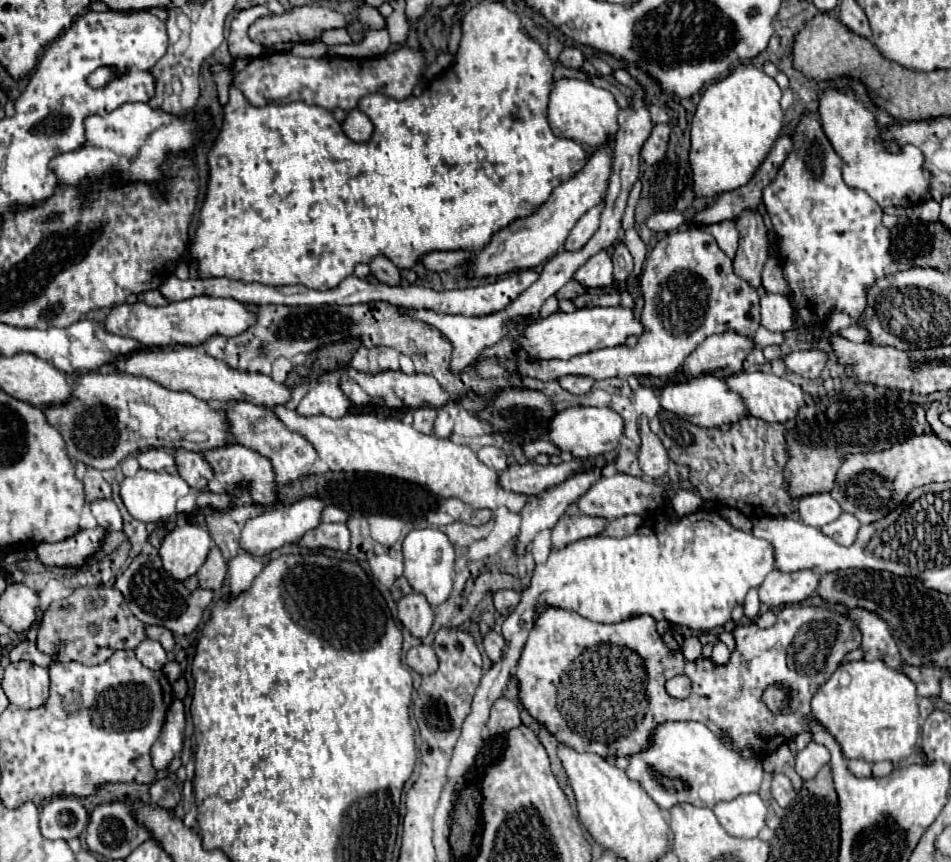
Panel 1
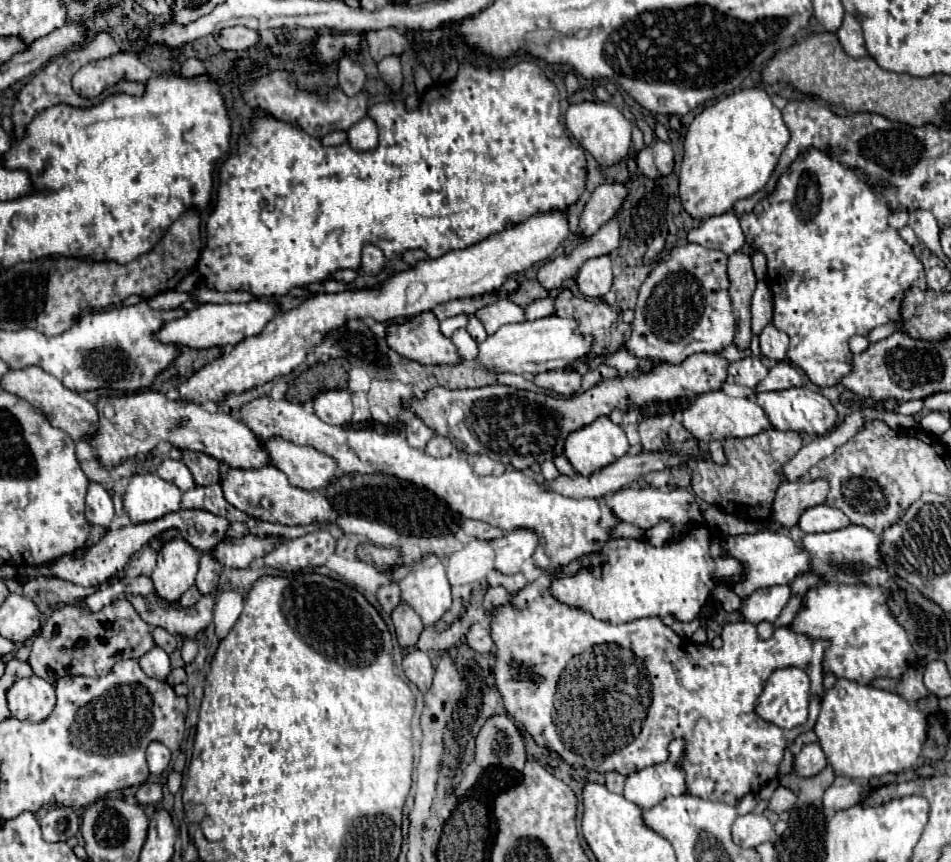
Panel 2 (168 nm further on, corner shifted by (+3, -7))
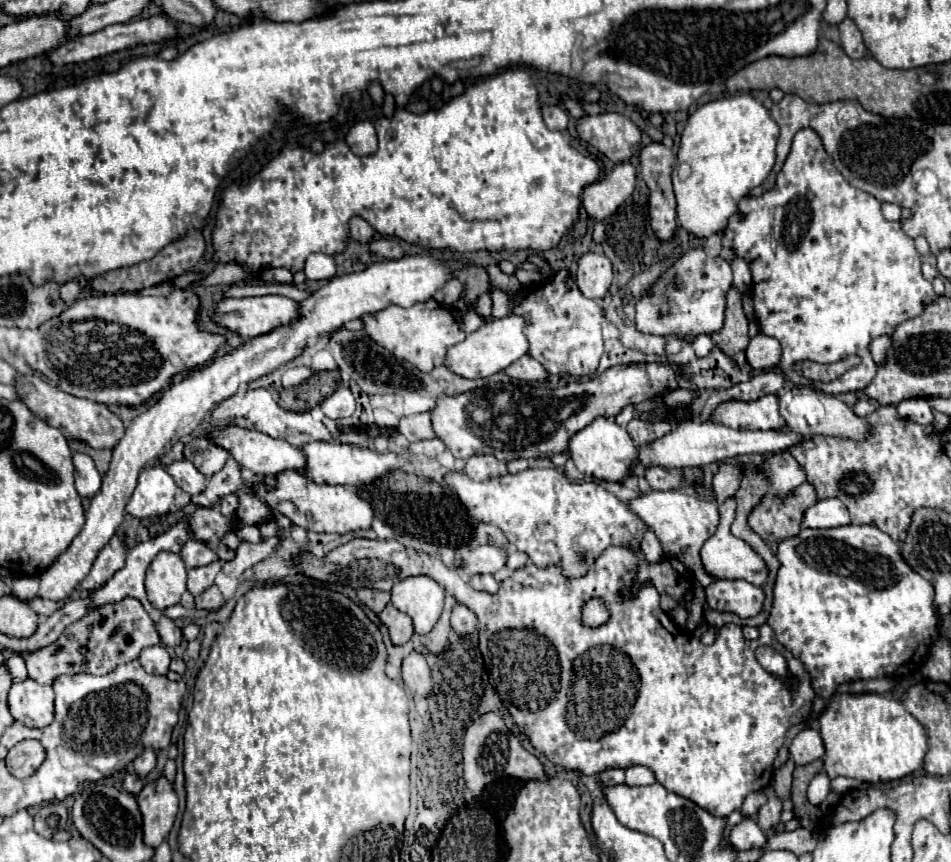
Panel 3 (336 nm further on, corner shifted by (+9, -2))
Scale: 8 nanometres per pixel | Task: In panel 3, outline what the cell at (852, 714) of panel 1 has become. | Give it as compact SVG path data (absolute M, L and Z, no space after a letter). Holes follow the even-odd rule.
M890 693L834 694L820 714L818 724L826 748L824 768L830 778L848 776L874 784L898 780L922 766L926 754L924 726Z

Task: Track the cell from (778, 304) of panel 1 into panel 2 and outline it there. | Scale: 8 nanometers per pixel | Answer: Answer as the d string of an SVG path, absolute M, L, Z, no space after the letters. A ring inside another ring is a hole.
M766 325L760 335L760 351L764 357L774 361L784 361L788 351L788 337L786 333L778 331L774 325Z

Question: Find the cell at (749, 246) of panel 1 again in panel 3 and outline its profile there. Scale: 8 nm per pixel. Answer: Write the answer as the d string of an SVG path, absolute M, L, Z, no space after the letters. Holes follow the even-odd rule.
M732 286L728 290L728 300L726 300L726 320L720 332L712 334L714 344L728 354L732 360L738 362L742 370L748 370L746 362L746 346L748 346L748 320L742 310L742 292Z

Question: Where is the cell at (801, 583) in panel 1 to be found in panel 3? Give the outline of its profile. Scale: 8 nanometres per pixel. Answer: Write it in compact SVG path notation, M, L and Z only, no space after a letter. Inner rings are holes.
M716 580L712 588L706 588L706 606L718 612L732 612L738 614L740 618L750 618L762 610L762 604L764 604L764 590L746 580Z

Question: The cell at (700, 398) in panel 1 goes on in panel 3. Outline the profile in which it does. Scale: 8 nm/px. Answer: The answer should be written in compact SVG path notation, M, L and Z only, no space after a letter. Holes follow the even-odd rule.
M772 394L752 402L726 400L712 410L710 422L736 430L776 430L786 426L778 412L778 398Z

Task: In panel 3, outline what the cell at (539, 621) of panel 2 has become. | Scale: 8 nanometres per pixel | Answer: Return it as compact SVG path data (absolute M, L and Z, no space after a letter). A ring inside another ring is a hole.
M354 538L324 558L316 558L314 554L304 556L302 566L306 576L322 582L376 590L390 590L394 580L408 576L432 576L446 592L478 616L480 652L492 686L512 714L518 730L524 732L530 744L544 752L550 762L582 774L642 764L656 774L664 788L692 800L714 816L728 816L742 806L750 792L762 790L772 782L772 764L784 744L786 730L804 722L812 710L814 690L810 674L804 664L776 640L768 624L760 626L758 640L746 640L740 626L726 624L717 633L716 642L704 646L696 636L682 636L682 630L668 620L654 588L642 588L636 596L618 598L618 590L628 584L628 576L632 576L632 552L620 546L606 548L580 578L564 576L562 568L554 564L546 568L526 564L506 578L496 594L476 592L458 572L446 568L440 558L406 548L398 540L380 542ZM592 598L600 598L610 612L606 624L598 628L582 624L582 606ZM502 630L516 630L516 636L498 636ZM760 646L776 648L788 660L792 676L800 680L796 688L786 690L778 678L764 672L754 656Z

